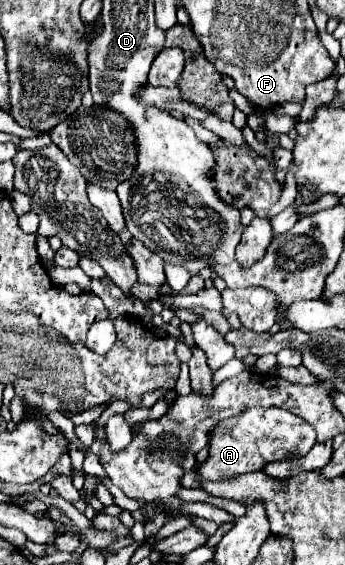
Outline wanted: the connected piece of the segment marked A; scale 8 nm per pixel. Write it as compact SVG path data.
M247 408L233 418L221 420L209 430L209 456L199 466L203 482L239 478L245 472L263 470L269 462L299 462L315 446L317 436L311 424L281 408Z

